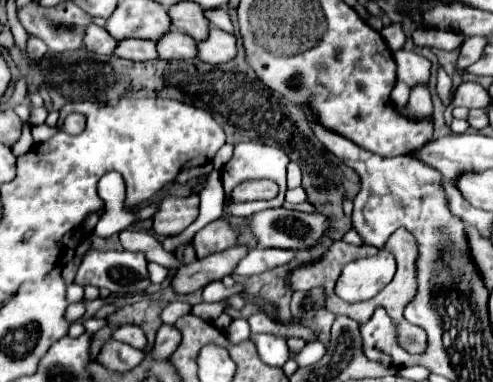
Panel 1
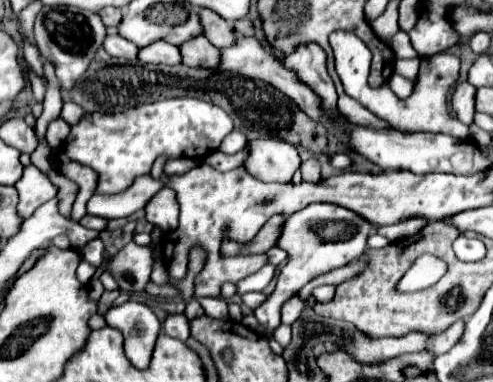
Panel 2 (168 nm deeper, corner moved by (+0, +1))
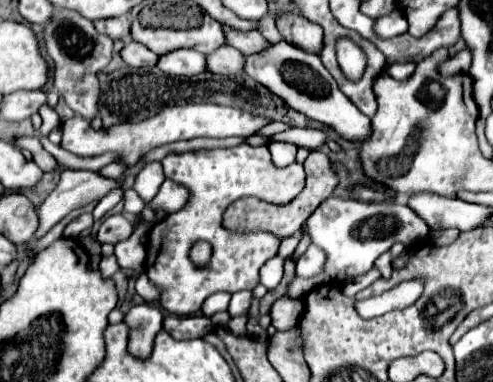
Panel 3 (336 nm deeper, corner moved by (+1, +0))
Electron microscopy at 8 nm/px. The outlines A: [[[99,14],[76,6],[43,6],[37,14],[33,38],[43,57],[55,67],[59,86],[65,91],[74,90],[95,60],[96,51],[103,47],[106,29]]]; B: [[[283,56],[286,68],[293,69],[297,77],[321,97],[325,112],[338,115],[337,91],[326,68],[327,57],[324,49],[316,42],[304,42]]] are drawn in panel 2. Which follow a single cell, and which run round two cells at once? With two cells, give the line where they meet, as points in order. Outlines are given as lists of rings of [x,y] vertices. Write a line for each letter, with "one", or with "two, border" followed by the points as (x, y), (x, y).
A: one
B: one

